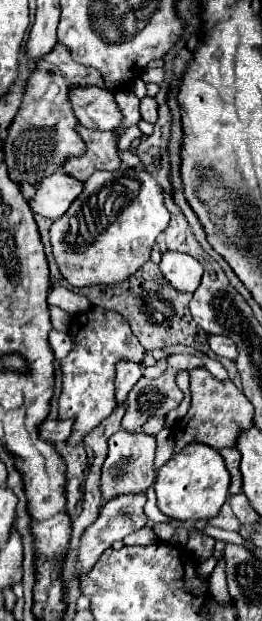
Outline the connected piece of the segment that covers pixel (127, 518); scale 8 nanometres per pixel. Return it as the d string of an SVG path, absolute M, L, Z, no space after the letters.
M121 495L111 499L109 503L105 503L101 507L101 513L97 517L95 523L91 523L85 531L83 531L83 539L79 543L79 555L77 555L77 575L79 579L91 571L91 567L97 563L97 559L101 557L101 553L111 547L115 541L121 541L123 537L127 537L129 533L141 529L147 523L147 517L143 513L143 505L145 505L145 495Z

